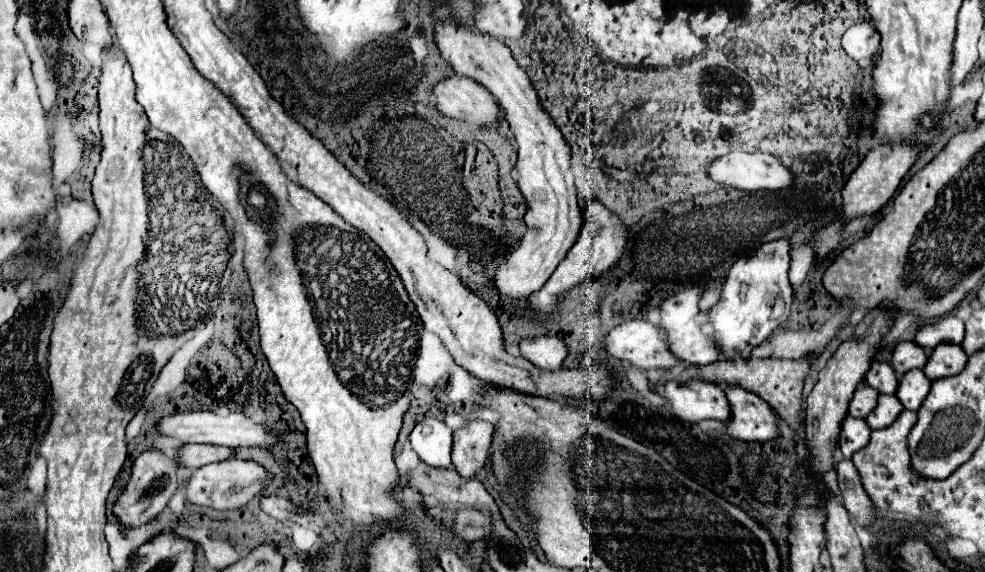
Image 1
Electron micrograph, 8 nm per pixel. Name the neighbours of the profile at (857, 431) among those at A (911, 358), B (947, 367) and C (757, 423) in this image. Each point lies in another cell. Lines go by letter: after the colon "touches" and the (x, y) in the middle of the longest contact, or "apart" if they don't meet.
A: apart
B: apart
C: apart

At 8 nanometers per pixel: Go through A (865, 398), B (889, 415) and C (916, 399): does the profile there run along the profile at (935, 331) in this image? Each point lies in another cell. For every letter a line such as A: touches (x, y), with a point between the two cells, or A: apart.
A: apart
B: apart
C: apart

